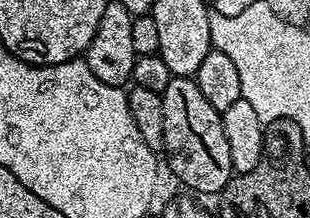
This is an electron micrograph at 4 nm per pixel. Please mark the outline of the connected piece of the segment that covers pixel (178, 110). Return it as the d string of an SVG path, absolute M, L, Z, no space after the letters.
M171 76L170 82L162 92L164 103L164 135L162 136L162 149L164 161L170 164L170 169L187 185L195 194L214 193L221 194L222 188L230 181L234 168L232 167L232 155L228 155L228 139L224 139L224 127L222 126L221 112L204 99L200 92L197 80L194 77Z

